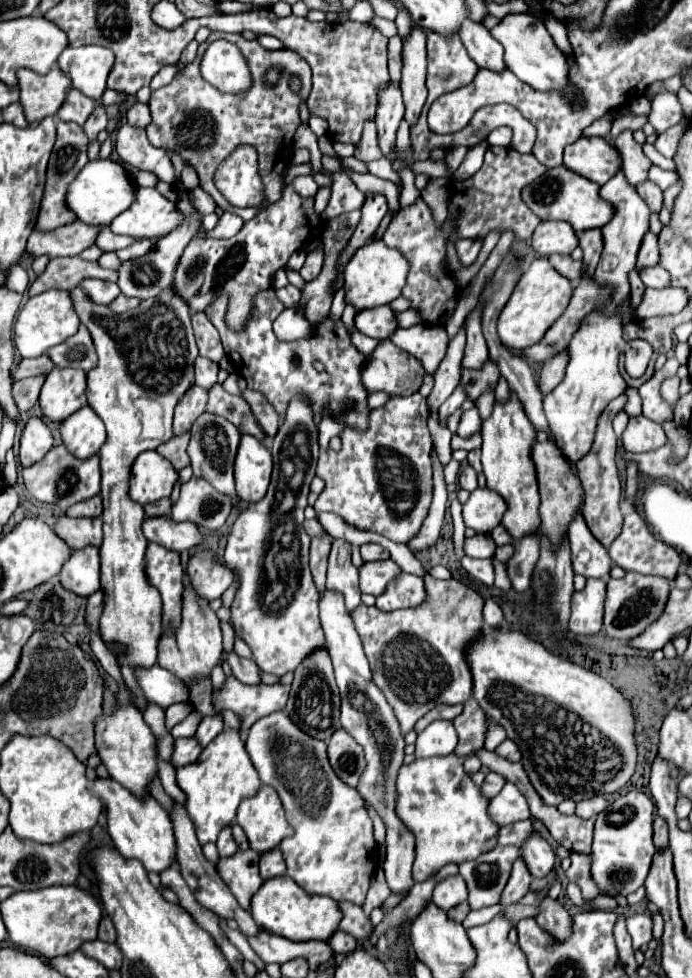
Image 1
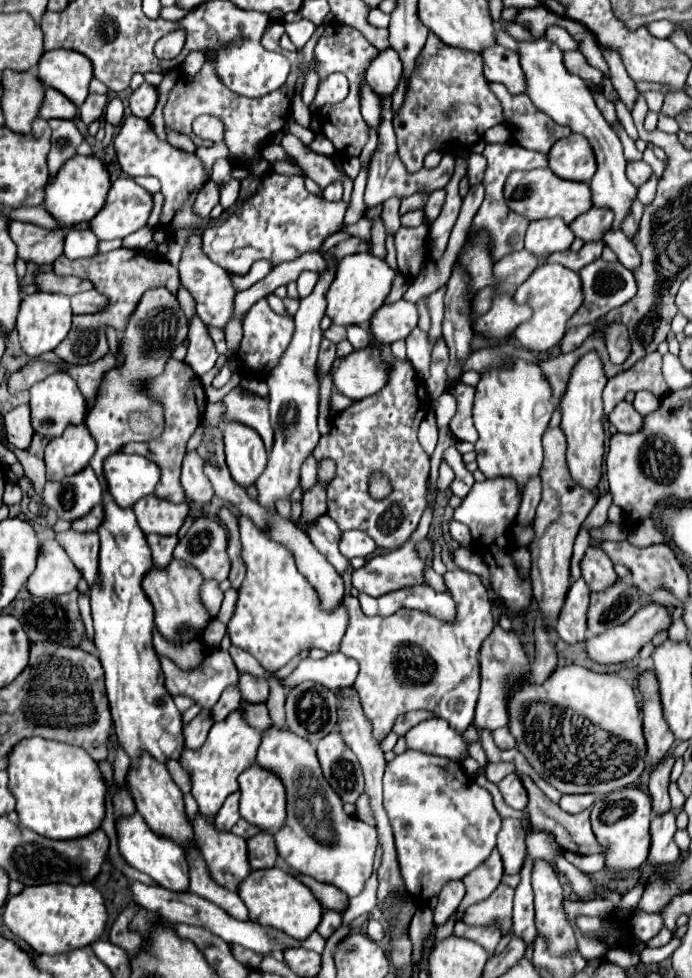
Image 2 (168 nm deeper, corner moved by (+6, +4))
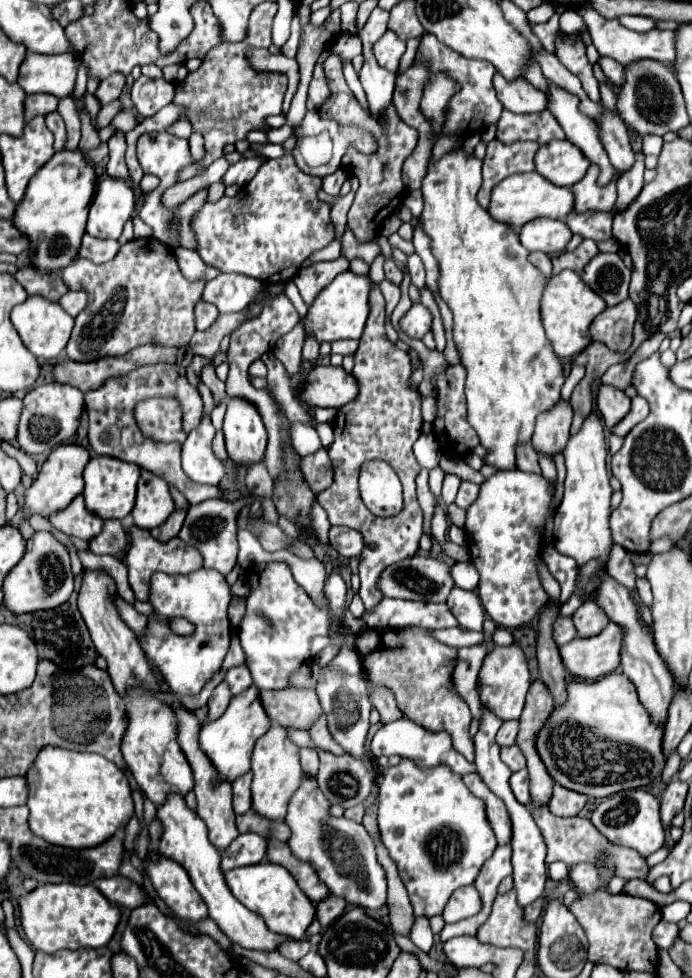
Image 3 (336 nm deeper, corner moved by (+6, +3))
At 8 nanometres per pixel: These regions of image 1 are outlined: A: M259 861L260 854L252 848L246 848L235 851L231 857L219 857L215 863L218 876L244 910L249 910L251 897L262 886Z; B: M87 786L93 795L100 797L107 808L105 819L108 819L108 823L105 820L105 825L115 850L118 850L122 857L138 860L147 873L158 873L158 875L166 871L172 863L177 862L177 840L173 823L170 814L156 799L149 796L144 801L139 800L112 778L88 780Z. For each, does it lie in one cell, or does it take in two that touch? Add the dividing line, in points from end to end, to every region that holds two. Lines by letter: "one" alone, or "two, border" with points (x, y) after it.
A: one
B: one

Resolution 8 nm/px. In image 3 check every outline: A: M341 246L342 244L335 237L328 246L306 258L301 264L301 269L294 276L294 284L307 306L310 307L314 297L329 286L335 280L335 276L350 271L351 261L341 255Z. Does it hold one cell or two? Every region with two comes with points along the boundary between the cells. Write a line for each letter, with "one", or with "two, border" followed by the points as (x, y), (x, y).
A: two, border (340, 255), (334, 259), (317, 261), (301, 269)

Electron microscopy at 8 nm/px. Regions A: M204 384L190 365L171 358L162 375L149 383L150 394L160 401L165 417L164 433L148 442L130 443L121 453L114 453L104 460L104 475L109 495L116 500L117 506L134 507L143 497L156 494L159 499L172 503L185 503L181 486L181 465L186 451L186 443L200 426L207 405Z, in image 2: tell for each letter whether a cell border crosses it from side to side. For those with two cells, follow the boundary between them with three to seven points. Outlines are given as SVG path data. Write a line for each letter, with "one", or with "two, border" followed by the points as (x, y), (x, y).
A: two, border (122, 452), (144, 454), (157, 465), (160, 475), (153, 490), (154, 493)

